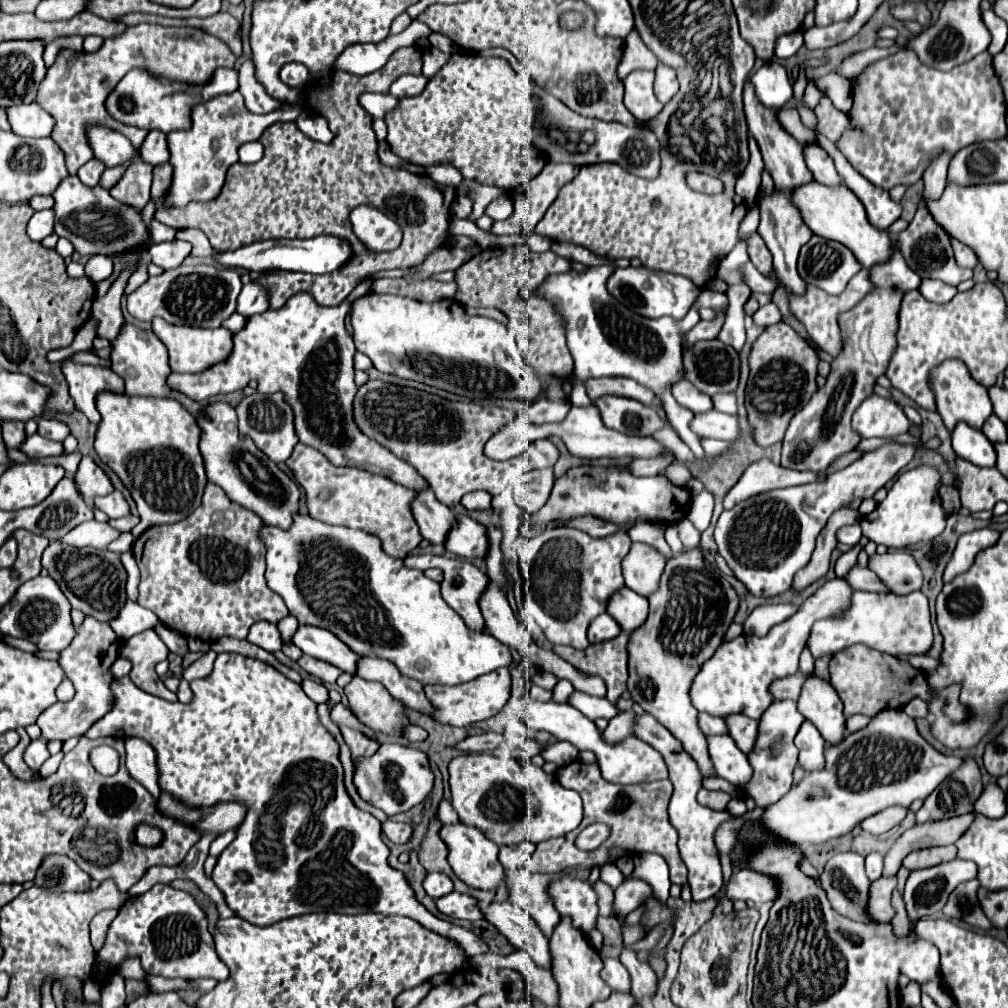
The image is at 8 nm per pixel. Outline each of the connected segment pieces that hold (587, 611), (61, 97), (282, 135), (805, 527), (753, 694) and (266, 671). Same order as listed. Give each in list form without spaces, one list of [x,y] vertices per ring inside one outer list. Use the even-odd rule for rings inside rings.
[[[553,528],[525,540],[519,546],[521,568],[525,576],[525,610],[535,618],[543,634],[551,644],[563,644],[571,648],[587,648],[587,628],[589,622],[605,612],[607,600],[623,586],[621,576],[621,560],[627,556],[631,548],[631,540],[625,532],[615,532],[605,538],[593,538],[577,528]]]
[[[157,24],[127,26],[119,36],[105,38],[95,56],[87,56],[87,52],[61,52],[57,62],[47,70],[47,76],[39,86],[37,104],[55,118],[57,124],[53,130],[53,140],[65,152],[67,170],[73,176],[87,160],[93,158],[91,146],[85,138],[87,124],[103,124],[125,134],[139,152],[147,136],[147,130],[139,130],[135,126],[117,122],[105,110],[105,98],[131,68],[145,66],[155,76],[203,84],[213,76],[217,68],[233,68],[235,60],[235,54],[227,48],[227,44],[223,44],[223,40],[215,40],[215,36],[207,36],[207,32],[199,28],[165,27]]]
[[[419,46],[399,48],[389,58],[389,62],[373,74],[353,76],[335,70],[333,84],[321,92],[319,100],[309,102],[309,106],[317,108],[317,112],[329,120],[333,140],[329,144],[313,142],[293,122],[271,124],[261,136],[261,142],[265,146],[263,158],[257,164],[235,162],[227,170],[221,194],[209,202],[191,202],[183,208],[163,208],[163,196],[167,196],[167,188],[171,188],[171,164],[167,162],[155,166],[151,186],[151,198],[155,200],[155,204],[159,204],[155,218],[175,230],[203,230],[211,246],[217,250],[237,250],[241,246],[267,238],[313,238],[319,234],[333,234],[351,240],[355,258],[351,260],[351,264],[333,274],[313,276],[303,272],[275,270],[269,276],[259,278],[259,284],[271,288],[271,308],[275,310],[281,308],[287,298],[297,292],[311,292],[321,306],[337,306],[349,296],[349,292],[363,276],[379,270],[411,268],[421,264],[435,248],[443,246],[443,242],[449,240],[449,208],[451,200],[455,198],[455,188],[443,186],[443,190],[439,192],[429,176],[383,166],[377,156],[377,140],[371,128],[373,118],[359,106],[359,96],[363,92],[385,94],[389,92],[391,82],[399,76],[419,72]],[[357,204],[371,204],[393,216],[395,222],[403,228],[401,246],[391,252],[369,254],[363,242],[353,234],[349,222],[347,210],[353,210]]]
[[[891,442],[827,476],[823,484],[815,482],[763,492],[735,504],[731,510],[723,510],[715,526],[719,554],[753,596],[771,598],[783,594],[789,590],[795,572],[809,562],[815,538],[827,524],[829,516],[855,498],[873,498],[879,488],[883,488],[907,462],[911,462],[915,452],[915,446]]]
[[[829,580],[799,606],[791,620],[777,624],[767,636],[737,636],[735,640],[721,644],[695,676],[691,684],[691,704],[699,712],[707,712],[711,716],[723,718],[729,714],[745,714],[759,720],[773,702],[769,684],[799,670],[799,654],[807,642],[807,636],[811,634],[811,626],[821,618],[843,614],[849,608],[851,594],[853,588],[845,580]]]
[[[219,654],[215,660],[215,668],[211,672],[211,676],[203,678],[203,680],[193,680],[191,682],[191,690],[193,690],[193,700],[187,704],[181,702],[167,702],[161,698],[155,698],[143,690],[139,690],[127,676],[125,678],[117,678],[113,682],[113,694],[115,694],[115,704],[113,710],[103,716],[97,724],[91,726],[91,730],[87,732],[87,738],[105,738],[105,736],[119,736],[119,738],[127,738],[127,736],[137,736],[147,740],[155,750],[157,750],[157,764],[159,764],[159,786],[161,790],[171,792],[173,796],[181,798],[185,804],[189,806],[215,806],[219,802],[231,802],[231,800],[239,800],[243,804],[247,804],[249,812],[243,820],[243,824],[237,828],[237,838],[221,852],[219,862],[213,870],[213,878],[215,884],[219,886],[221,892],[225,892],[227,898],[227,906],[239,914],[239,918],[255,924],[255,926],[269,926],[275,924],[279,920],[291,918],[291,916],[299,916],[299,914],[309,914],[309,912],[339,912],[339,914],[361,914],[361,912],[381,912],[381,914],[401,914],[407,918],[417,920],[421,926],[433,930],[439,936],[445,936],[449,940],[453,940],[455,944],[459,944],[459,948],[463,948],[465,958],[473,958],[479,954],[485,954],[489,948],[487,944],[475,936],[471,930],[465,930],[461,926],[453,926],[451,922],[439,920],[437,916],[433,916],[423,904],[417,902],[413,888],[409,886],[409,882],[405,880],[405,876],[397,870],[393,870],[387,864],[387,856],[389,856],[389,848],[387,844],[381,840],[381,822],[377,818],[373,818],[371,814],[361,812],[359,808],[355,808],[355,804],[351,802],[351,798],[345,792],[343,786],[343,768],[339,762],[339,744],[335,742],[335,738],[325,730],[325,726],[319,722],[317,716],[317,704],[313,700],[307,698],[307,694],[303,692],[303,688],[299,684],[295,684],[293,680],[289,680],[287,676],[283,676],[281,672],[277,672],[273,666],[267,666],[261,660],[255,658],[247,658],[247,656],[239,656],[239,654]],[[245,872],[249,876],[247,882],[243,882],[237,874]]]

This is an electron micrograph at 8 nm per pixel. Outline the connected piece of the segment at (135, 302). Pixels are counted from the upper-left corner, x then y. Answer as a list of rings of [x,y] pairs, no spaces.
[[[181,264],[179,268],[165,270],[161,276],[149,276],[145,284],[141,284],[135,292],[127,296],[127,310],[137,320],[151,322],[153,318],[165,318],[169,324],[181,326],[197,326],[197,328],[219,328],[235,310],[237,310],[237,296],[241,292],[241,278],[231,268],[217,268],[213,264]]]

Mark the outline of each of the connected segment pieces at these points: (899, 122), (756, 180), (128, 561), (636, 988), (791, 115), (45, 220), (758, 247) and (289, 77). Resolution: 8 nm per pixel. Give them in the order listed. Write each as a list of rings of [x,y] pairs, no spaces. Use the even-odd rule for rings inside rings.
[[[897,38],[899,52],[881,58],[869,64],[853,84],[853,108],[849,112],[849,128],[835,142],[847,162],[859,170],[871,184],[889,190],[897,184],[911,186],[923,178],[927,164],[939,156],[939,152],[955,154],[961,148],[983,142],[983,140],[999,140],[1007,136],[1007,102],[1003,100],[1003,86],[999,84],[999,76],[993,68],[993,56],[989,52],[981,52],[973,60],[949,70],[941,72],[935,68],[927,68],[921,64],[917,54],[907,46],[907,38]]]
[[[749,136],[749,150],[751,150],[751,160],[743,172],[743,176],[739,176],[737,180],[737,194],[743,198],[743,202],[749,206],[755,202],[757,198],[757,190],[759,190],[759,184],[761,184],[761,172],[763,172],[763,158],[761,158],[761,152],[759,152],[759,146],[755,144],[755,138]]]
[[[123,552],[121,554],[121,562],[129,574],[129,580],[127,580],[127,596],[131,600],[137,600],[137,586],[139,586],[139,568],[137,568],[137,562],[133,558],[133,552]]]
[[[623,950],[621,952],[621,964],[631,974],[631,994],[635,996],[635,1002],[639,1004],[645,996],[653,998],[657,990],[657,978],[647,962],[641,962],[635,952]]]
[[[783,108],[779,120],[781,120],[783,128],[799,140],[799,144],[803,144],[805,140],[815,140],[813,132],[803,126],[803,122],[801,122],[801,118],[799,118],[799,112],[797,112],[795,108]]]
[[[53,210],[35,212],[27,224],[27,234],[35,242],[41,242],[43,238],[51,236],[53,234]]]
[[[753,234],[749,238],[749,258],[755,264],[755,268],[763,274],[767,274],[771,270],[771,254],[767,250],[767,246],[763,244],[763,238],[759,234]]]
[[[285,64],[279,70],[281,82],[285,82],[290,87],[302,87],[307,82],[307,68],[303,64]]]

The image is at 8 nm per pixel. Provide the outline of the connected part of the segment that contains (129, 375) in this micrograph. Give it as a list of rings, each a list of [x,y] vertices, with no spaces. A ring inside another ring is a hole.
[[[125,322],[119,336],[115,340],[111,340],[109,362],[111,362],[111,370],[117,372],[125,380],[125,392],[129,396],[171,396],[171,398],[179,400],[193,416],[197,416],[203,410],[203,404],[193,402],[187,396],[183,396],[167,386],[167,376],[171,372],[169,364],[167,364],[167,348],[155,336],[155,332],[141,330],[137,326],[131,326],[129,322]]]

